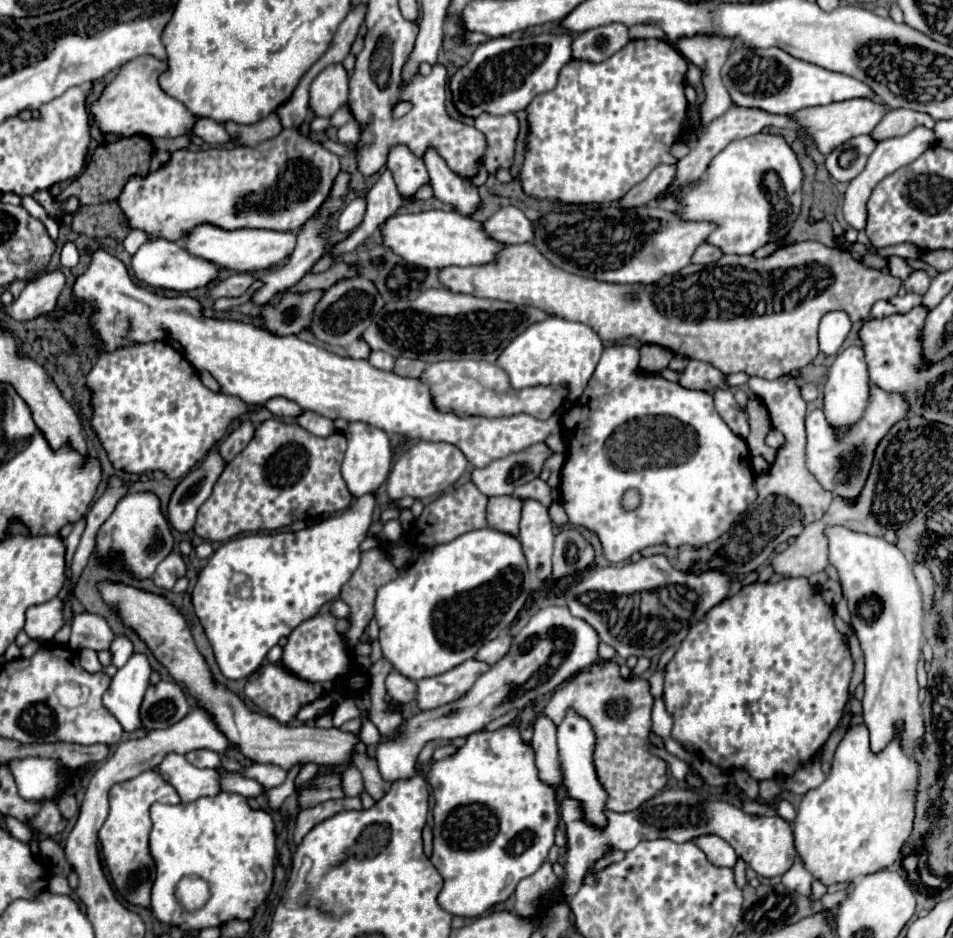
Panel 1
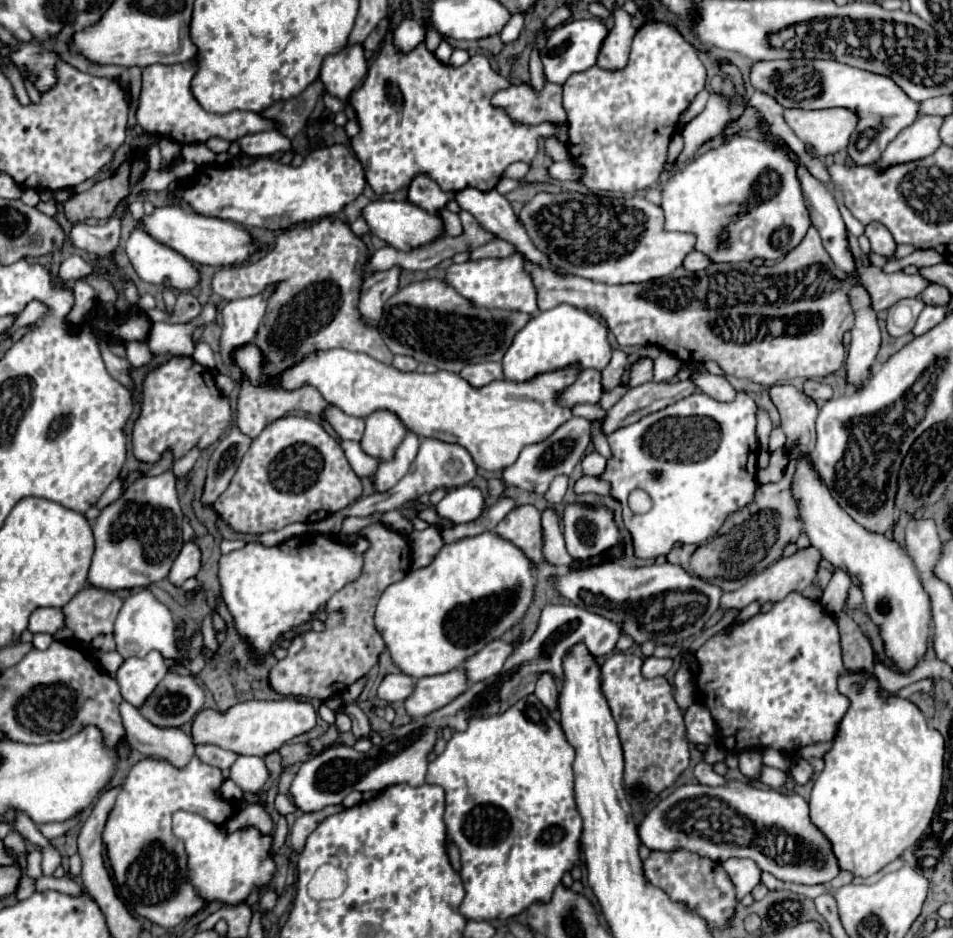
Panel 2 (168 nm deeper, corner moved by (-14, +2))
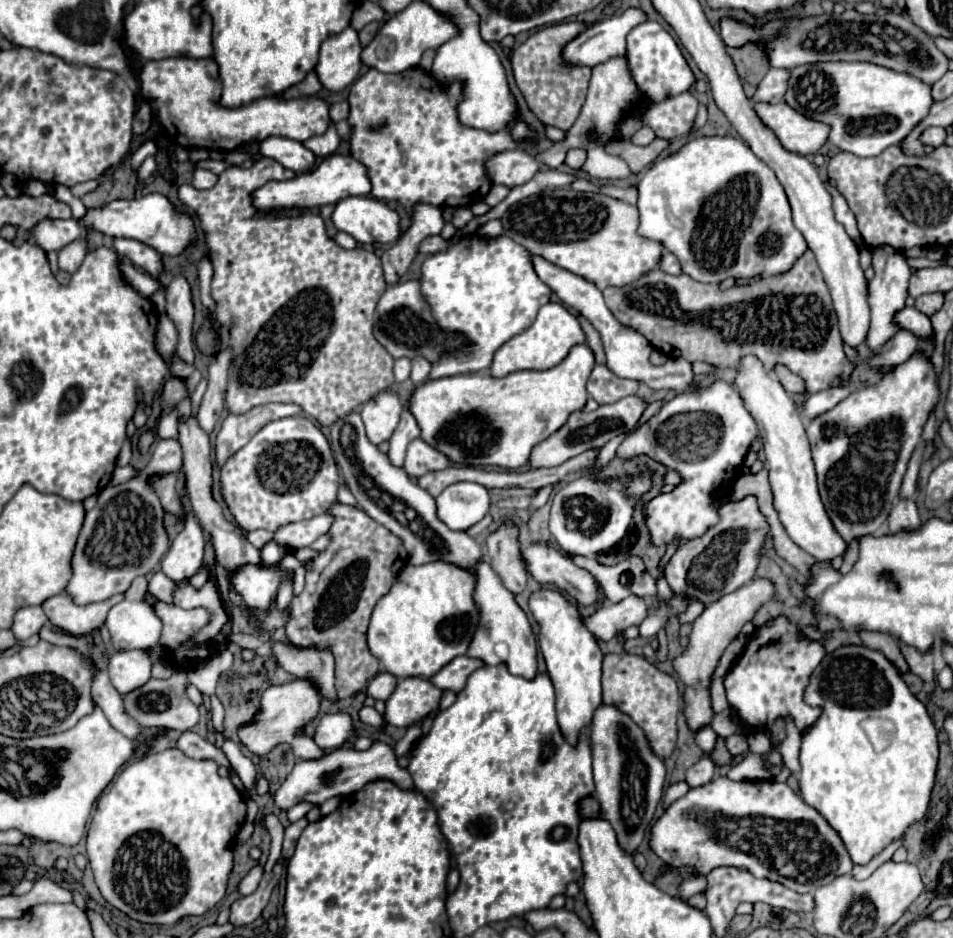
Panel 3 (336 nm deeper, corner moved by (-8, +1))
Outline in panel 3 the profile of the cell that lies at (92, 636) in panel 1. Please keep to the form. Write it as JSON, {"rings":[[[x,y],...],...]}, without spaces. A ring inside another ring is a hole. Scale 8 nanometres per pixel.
{"rings":[[[56,594],[48,600],[42,602],[42,610],[48,616],[48,620],[58,626],[60,630],[64,630],[66,634],[72,636],[84,636],[100,626],[104,626],[106,622],[106,614],[108,610],[120,600],[120,596],[110,598],[106,602],[98,602],[98,604],[86,604],[86,606],[78,606],[72,602],[72,598],[68,594]]]}

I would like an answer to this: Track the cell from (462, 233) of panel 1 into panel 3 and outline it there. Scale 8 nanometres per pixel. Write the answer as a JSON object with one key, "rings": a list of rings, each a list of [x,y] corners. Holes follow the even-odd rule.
{"rings":[[[348,196],[336,202],[330,220],[338,232],[350,234],[358,244],[390,244],[400,236],[398,214],[372,196]]]}

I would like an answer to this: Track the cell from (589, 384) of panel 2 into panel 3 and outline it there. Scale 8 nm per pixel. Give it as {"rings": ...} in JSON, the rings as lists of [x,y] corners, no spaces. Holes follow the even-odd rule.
{"rings":[[[598,364],[592,370],[592,376],[588,380],[588,394],[598,402],[598,404],[612,404],[618,402],[624,396],[636,394],[640,382],[632,382],[626,378],[616,378],[604,364]]]}

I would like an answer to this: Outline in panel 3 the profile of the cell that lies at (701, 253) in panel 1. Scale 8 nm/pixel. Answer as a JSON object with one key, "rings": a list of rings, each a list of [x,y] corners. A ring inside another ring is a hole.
{"rings":[[[664,252],[662,254],[662,258],[660,258],[660,270],[666,272],[666,274],[680,274],[682,272],[676,256],[670,254],[670,252]]]}

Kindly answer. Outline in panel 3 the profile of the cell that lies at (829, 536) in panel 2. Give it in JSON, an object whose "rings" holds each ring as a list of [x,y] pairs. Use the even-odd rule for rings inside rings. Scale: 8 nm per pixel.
{"rings":[[[752,354],[740,360],[736,368],[734,386],[740,392],[746,410],[752,414],[752,418],[758,424],[758,432],[764,442],[768,478],[770,478],[770,486],[774,488],[774,508],[780,516],[786,534],[816,560],[828,560],[830,556],[844,554],[846,542],[834,530],[818,494],[810,444],[800,414],[792,402],[792,396],[784,390],[780,380],[772,372],[768,372],[764,364]]]}

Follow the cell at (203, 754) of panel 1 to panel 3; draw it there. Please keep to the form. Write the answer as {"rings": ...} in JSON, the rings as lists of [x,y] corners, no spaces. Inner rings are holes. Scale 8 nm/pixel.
{"rings":[[[184,732],[176,744],[178,750],[182,750],[188,758],[208,758],[214,760],[220,766],[228,766],[228,758],[224,756],[224,752],[220,748],[216,748],[214,744],[210,744],[206,738],[198,736],[196,732]]]}

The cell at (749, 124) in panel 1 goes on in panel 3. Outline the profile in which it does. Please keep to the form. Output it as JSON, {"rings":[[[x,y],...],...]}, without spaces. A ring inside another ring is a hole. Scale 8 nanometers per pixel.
{"rings":[[[770,68],[754,94],[754,102],[782,102],[784,90],[788,90],[788,78],[788,68]]]}

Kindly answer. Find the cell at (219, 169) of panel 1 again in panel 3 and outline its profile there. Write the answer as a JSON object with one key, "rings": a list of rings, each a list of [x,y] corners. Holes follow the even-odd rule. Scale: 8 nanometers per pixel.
{"rings":[[[332,154],[324,158],[314,170],[296,174],[292,180],[272,180],[258,188],[254,192],[254,206],[256,210],[274,210],[274,208],[320,208],[324,204],[336,204],[340,198],[348,196],[368,196],[372,190],[368,170],[366,166],[352,158],[352,156],[342,156],[342,154]]]}

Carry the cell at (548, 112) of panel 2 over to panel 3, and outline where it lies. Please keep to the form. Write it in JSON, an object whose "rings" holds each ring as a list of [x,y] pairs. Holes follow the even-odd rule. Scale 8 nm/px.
{"rings":[[[562,22],[556,26],[546,26],[532,34],[524,44],[512,50],[512,70],[518,88],[522,90],[530,110],[548,126],[556,126],[560,130],[568,130],[586,100],[588,80],[592,76],[592,68],[588,66],[570,66],[562,60],[562,50],[572,38],[580,36],[588,24],[584,22]]]}

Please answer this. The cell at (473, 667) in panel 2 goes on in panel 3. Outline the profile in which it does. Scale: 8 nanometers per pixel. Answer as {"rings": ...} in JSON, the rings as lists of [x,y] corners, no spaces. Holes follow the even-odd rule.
{"rings":[[[458,656],[454,658],[450,664],[446,664],[440,672],[436,672],[430,682],[440,688],[440,690],[452,690],[452,692],[460,692],[466,686],[466,678],[476,670],[484,666],[480,660],[468,658],[468,656]]]}

